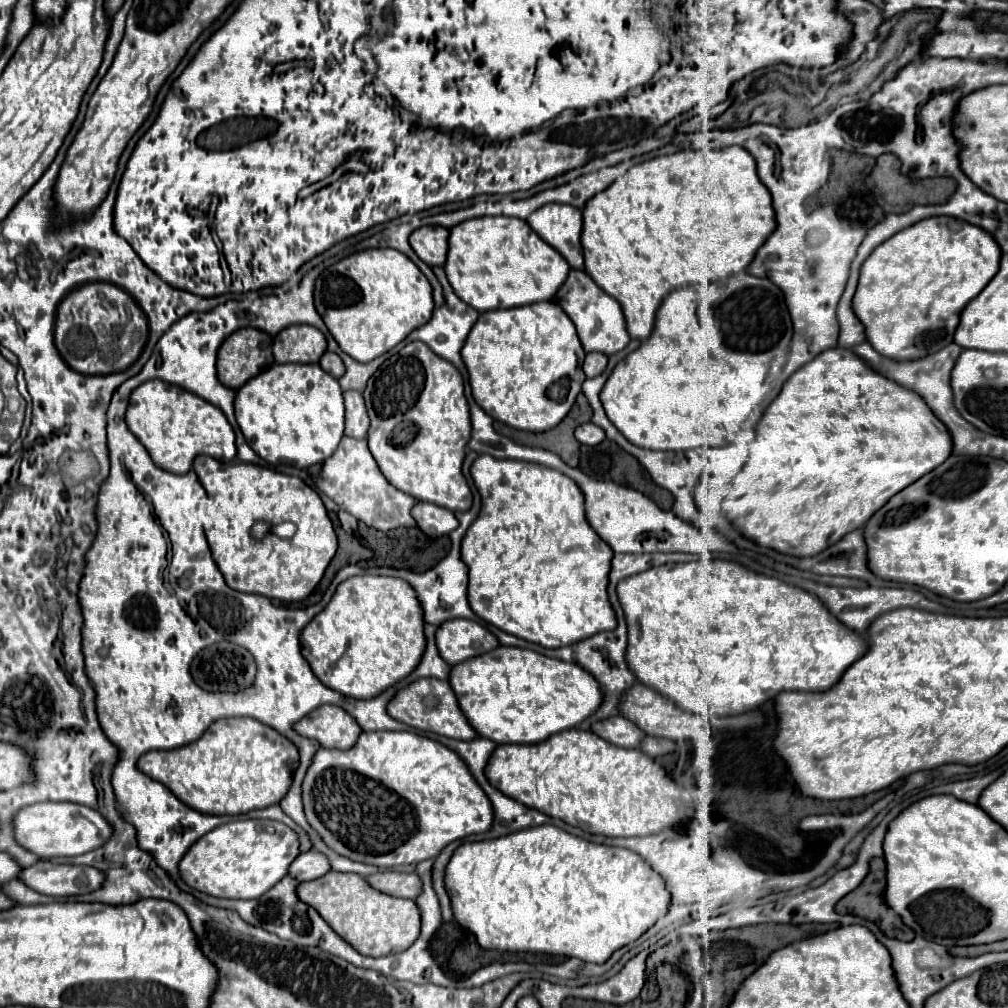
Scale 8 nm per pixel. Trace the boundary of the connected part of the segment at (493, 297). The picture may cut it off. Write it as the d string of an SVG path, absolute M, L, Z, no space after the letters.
M475 217L475 219L471 219L471 221L463 221L463 223L459 223L459 225L455 225L455 229L451 229L449 231L449 251L447 251L447 261L445 261L445 265L443 265L443 269L445 269L445 273L447 273L447 279L449 279L449 283L451 283L451 287L453 287L453 291L455 291L455 295L461 299L461 301L465 301L467 305L471 305L473 309L477 309L477 311L491 311L491 309L507 309L507 307L519 307L519 305L529 305L529 303L537 303L537 301L547 301L547 299L551 299L555 293L557 293L557 289L561 287L561 283L563 283L563 277L567 277L567 273L569 273L569 263L553 249L553 247L549 247L543 239L539 239L537 237L537 233L525 223L525 221L519 221L519 219L515 219L515 217Z

